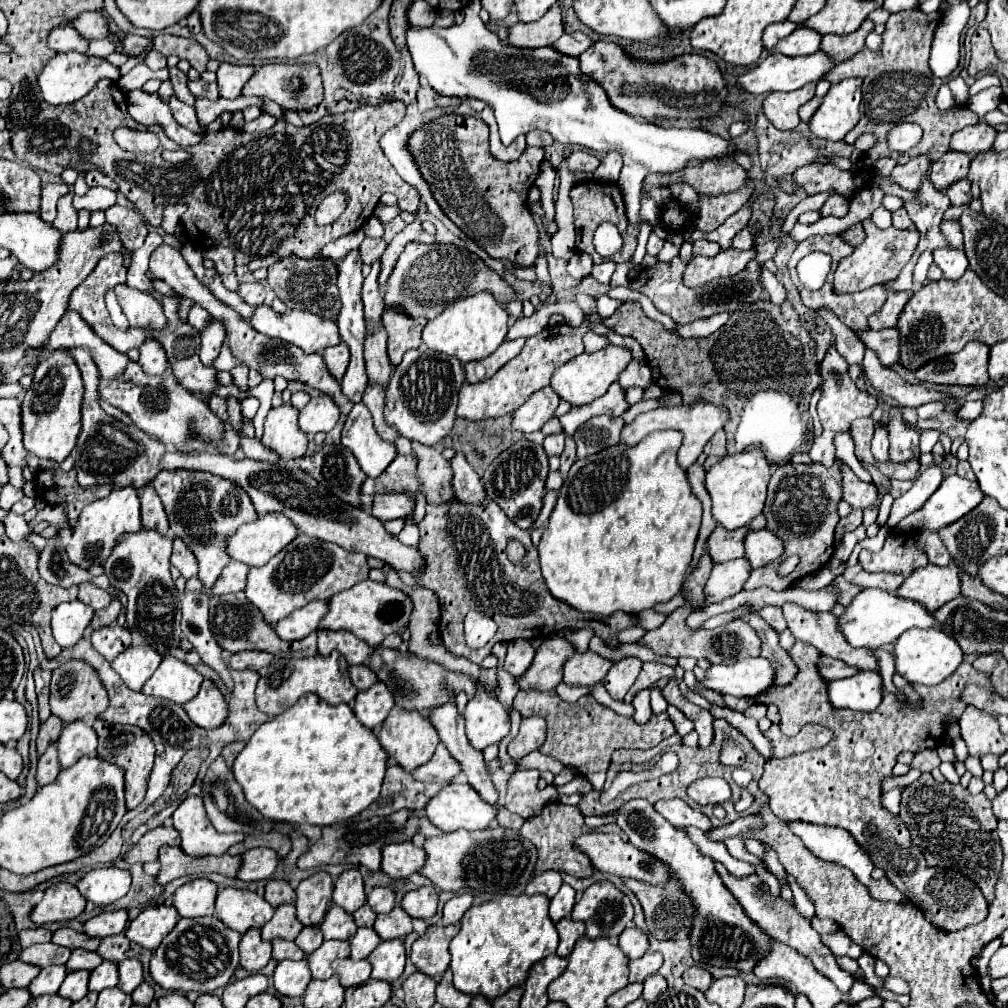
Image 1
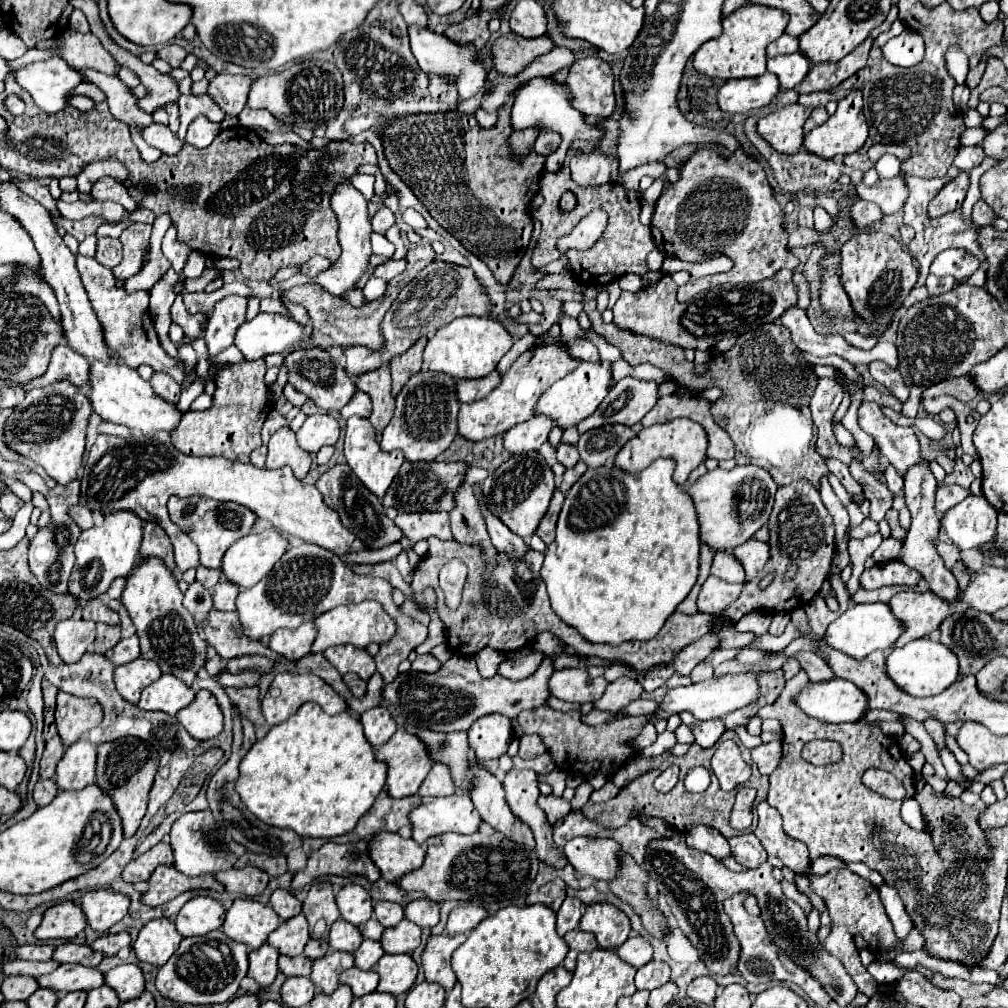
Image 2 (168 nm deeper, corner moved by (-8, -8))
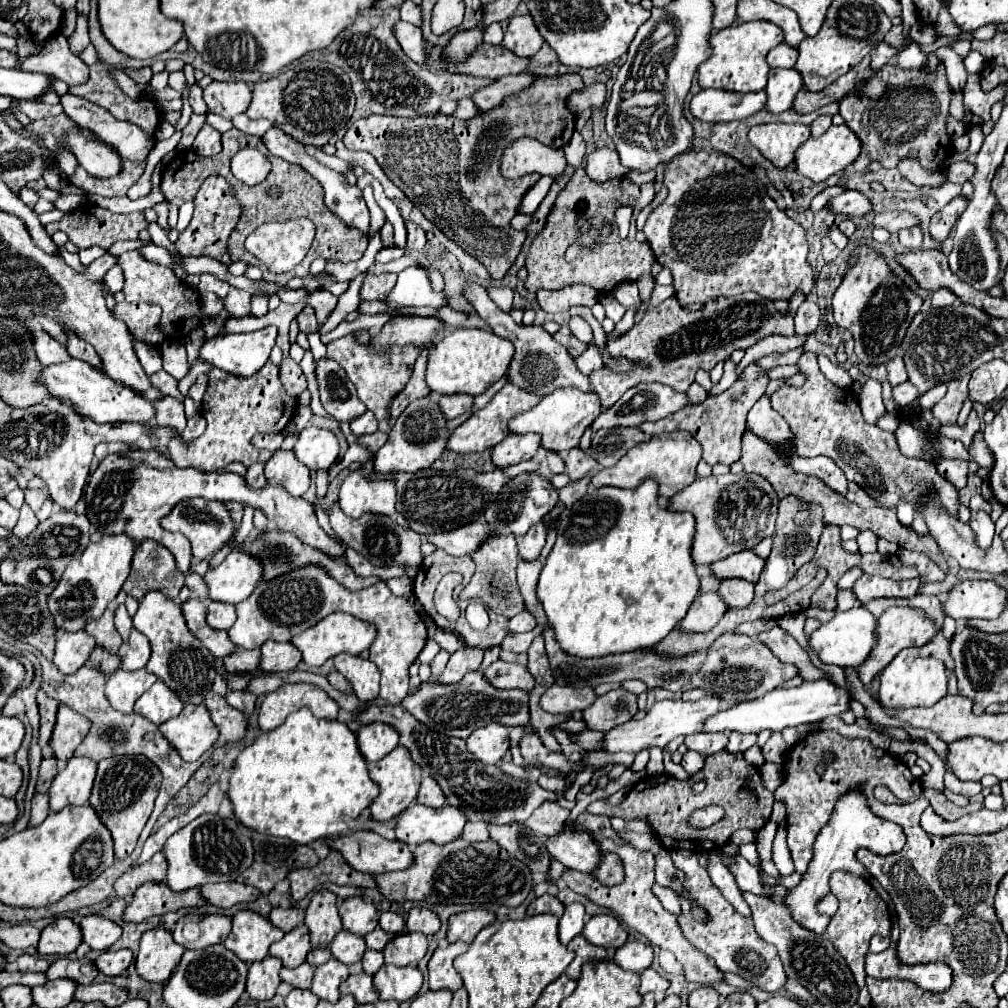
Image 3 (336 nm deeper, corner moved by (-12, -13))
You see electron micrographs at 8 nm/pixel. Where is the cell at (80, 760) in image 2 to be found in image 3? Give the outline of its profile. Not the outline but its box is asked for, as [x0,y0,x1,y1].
[49,757,97,811]

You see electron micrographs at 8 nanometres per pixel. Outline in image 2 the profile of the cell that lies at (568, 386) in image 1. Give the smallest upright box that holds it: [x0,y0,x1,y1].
[535,362,613,428]

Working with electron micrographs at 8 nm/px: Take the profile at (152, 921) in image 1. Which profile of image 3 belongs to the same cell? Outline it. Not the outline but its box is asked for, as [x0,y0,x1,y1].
[135,927,183,983]

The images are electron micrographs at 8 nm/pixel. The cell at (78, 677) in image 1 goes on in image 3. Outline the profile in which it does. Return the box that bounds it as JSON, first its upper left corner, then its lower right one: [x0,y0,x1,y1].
[49,705,91,761]

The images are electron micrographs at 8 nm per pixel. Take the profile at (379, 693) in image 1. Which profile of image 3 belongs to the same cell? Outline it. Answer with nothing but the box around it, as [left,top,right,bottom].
[357,725,399,763]

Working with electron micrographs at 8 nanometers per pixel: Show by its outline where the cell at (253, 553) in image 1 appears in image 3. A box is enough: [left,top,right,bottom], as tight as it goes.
[203,551,261,605]

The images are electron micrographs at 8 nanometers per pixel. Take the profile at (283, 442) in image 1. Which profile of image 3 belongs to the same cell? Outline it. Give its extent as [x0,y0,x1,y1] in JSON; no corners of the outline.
[265,451,309,497]

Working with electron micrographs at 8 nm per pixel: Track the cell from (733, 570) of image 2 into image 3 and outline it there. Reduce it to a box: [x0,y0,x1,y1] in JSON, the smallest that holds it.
[719,579,755,609]

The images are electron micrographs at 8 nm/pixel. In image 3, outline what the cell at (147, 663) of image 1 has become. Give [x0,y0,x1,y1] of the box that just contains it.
[105,669,157,713]

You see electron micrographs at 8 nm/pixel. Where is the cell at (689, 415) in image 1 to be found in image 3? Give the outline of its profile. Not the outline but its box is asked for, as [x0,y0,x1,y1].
[591,433,701,499]

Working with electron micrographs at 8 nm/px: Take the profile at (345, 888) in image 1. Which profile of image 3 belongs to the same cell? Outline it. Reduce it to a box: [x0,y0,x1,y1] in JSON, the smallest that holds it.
[339,897,379,937]

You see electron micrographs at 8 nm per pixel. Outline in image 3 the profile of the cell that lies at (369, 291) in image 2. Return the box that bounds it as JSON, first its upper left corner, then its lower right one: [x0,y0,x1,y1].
[387,265,448,307]

